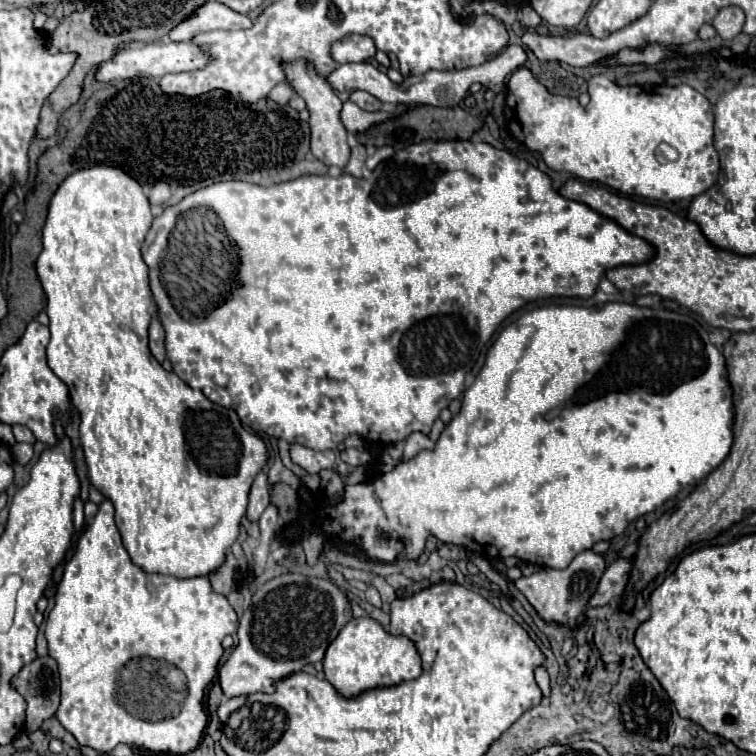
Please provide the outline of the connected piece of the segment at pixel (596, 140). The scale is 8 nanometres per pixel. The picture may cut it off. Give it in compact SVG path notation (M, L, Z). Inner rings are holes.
M521 67L511 75L507 85L507 127L515 135L515 139L523 139L523 143L531 151L541 151L549 169L573 173L583 181L603 183L623 195L647 197L657 201L695 199L717 181L719 155L713 147L713 109L705 95L685 83L677 87L620 86L605 75L593 76L588 82L587 92L590 101L587 107L581 107L579 101L573 97L551 95L545 85L533 79L533 73L529 69Z

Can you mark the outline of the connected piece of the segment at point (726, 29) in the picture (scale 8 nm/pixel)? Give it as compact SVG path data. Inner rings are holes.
M723 7L713 19L713 27L717 35L725 41L739 35L743 23L745 23L745 13L739 7Z

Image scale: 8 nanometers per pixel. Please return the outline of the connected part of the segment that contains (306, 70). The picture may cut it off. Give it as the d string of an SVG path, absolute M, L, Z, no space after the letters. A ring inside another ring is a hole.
M295 59L283 63L283 71L287 77L287 83L305 99L307 109L311 113L309 125L311 125L311 153L323 161L325 165L335 165L343 169L349 161L349 143L347 143L347 131L339 119L341 113L341 99L335 95L333 87L329 85L327 77L315 73L315 67L305 59Z

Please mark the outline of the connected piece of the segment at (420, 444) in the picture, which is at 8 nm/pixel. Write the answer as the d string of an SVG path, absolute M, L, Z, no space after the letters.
M411 433L407 439L405 439L405 453L403 453L403 459L411 459L415 457L419 451L425 451L425 449L433 449L435 443L423 435L423 433Z

